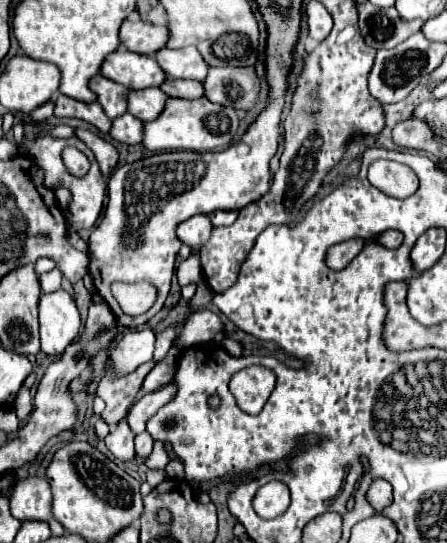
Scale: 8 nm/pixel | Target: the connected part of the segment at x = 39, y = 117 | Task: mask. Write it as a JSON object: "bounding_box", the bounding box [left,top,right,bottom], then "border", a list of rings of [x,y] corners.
{"bounding_box":[31,100,54,123],"border":[[[49,100],[46,104],[36,108],[31,114],[31,121],[34,123],[41,123],[50,118],[54,113],[54,101]]]}

